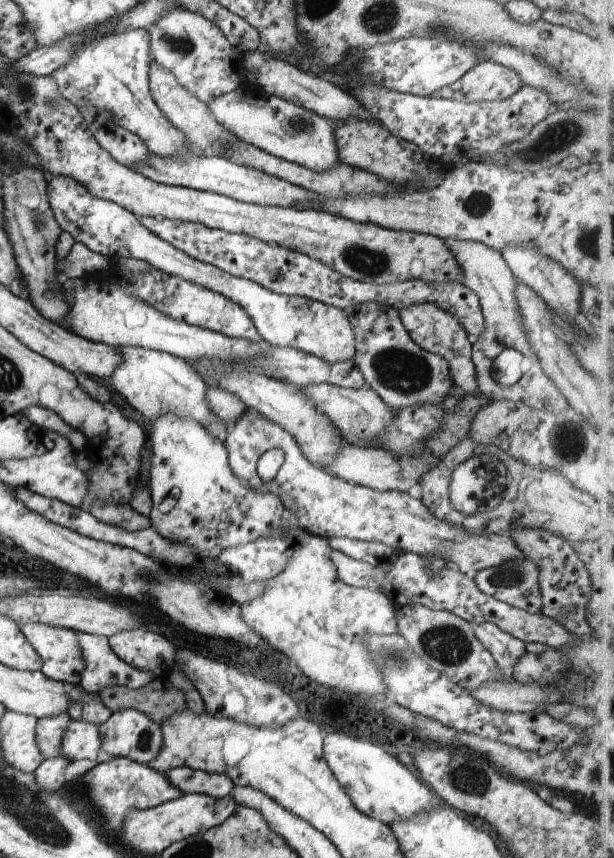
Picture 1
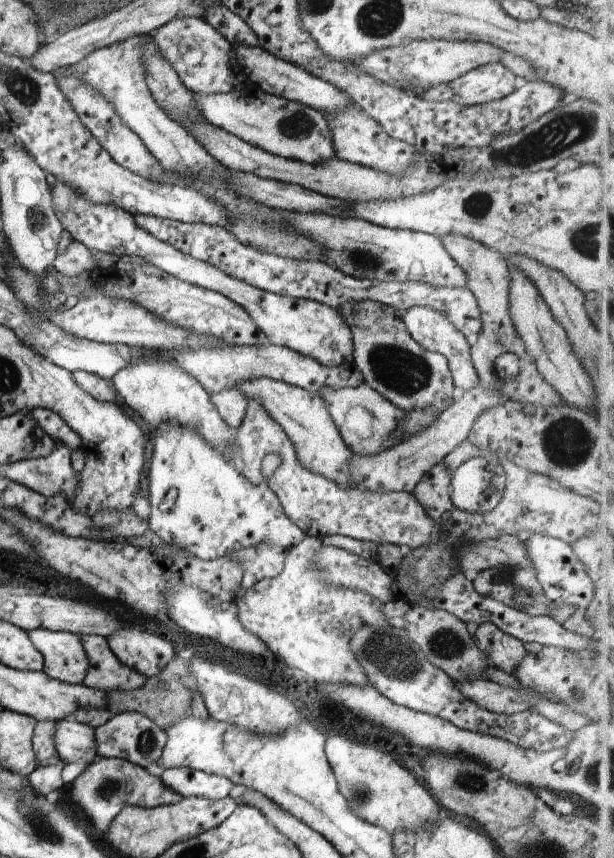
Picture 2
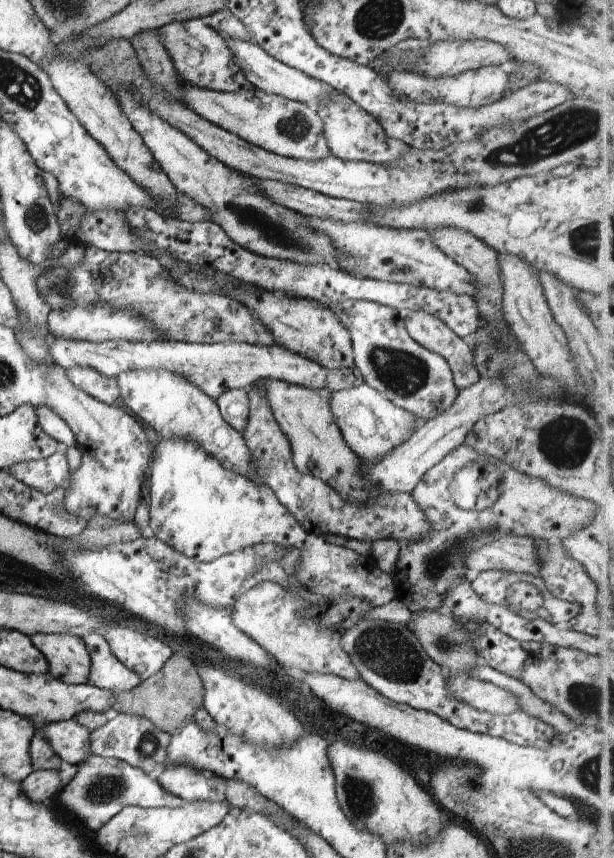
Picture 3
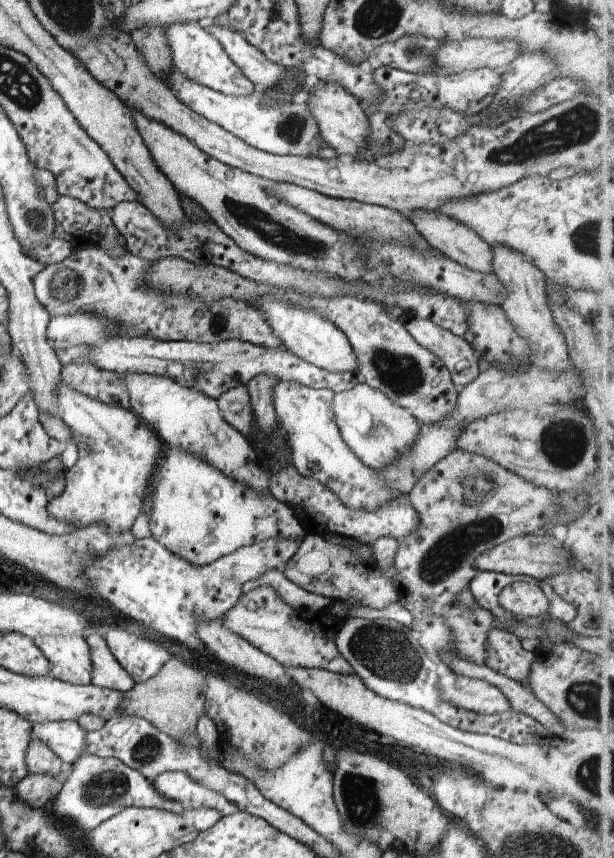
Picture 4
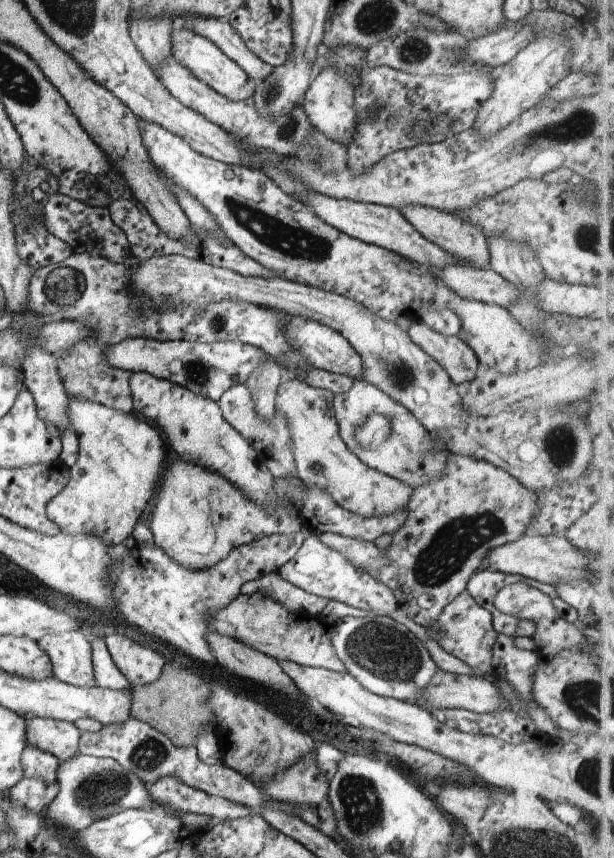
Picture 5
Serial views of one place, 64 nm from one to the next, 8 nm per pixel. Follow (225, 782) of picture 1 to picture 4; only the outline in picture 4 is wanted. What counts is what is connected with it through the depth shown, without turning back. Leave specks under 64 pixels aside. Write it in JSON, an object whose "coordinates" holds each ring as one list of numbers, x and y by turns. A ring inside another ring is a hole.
{"coordinates":[[164,772,158,774,150,783,157,790,157,794,161,794,167,800,179,802,183,810,215,808,222,817,237,810,224,796,205,788,199,782,189,780,185,772]]}

